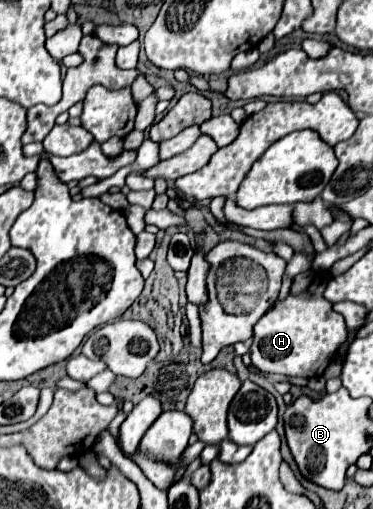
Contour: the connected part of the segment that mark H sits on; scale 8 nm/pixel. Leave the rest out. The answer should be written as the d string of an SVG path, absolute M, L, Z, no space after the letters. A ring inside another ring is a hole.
M315 273L307 291L301 295L289 293L285 301L277 303L257 321L251 345L251 361L255 367L265 373L281 373L307 379L323 375L325 367L335 359L341 343L347 339L347 325L343 315L335 313L331 303L323 297L323 287L327 285L329 277L329 273Z

